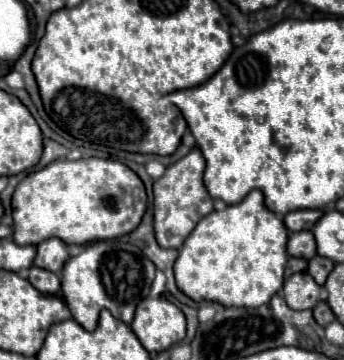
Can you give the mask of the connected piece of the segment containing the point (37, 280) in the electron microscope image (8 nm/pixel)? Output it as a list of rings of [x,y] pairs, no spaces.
[[[31,266],[29,268],[29,282],[39,290],[39,292],[45,292],[45,294],[59,294],[59,276],[49,272],[49,270],[43,270],[43,268],[37,268],[37,266]]]

